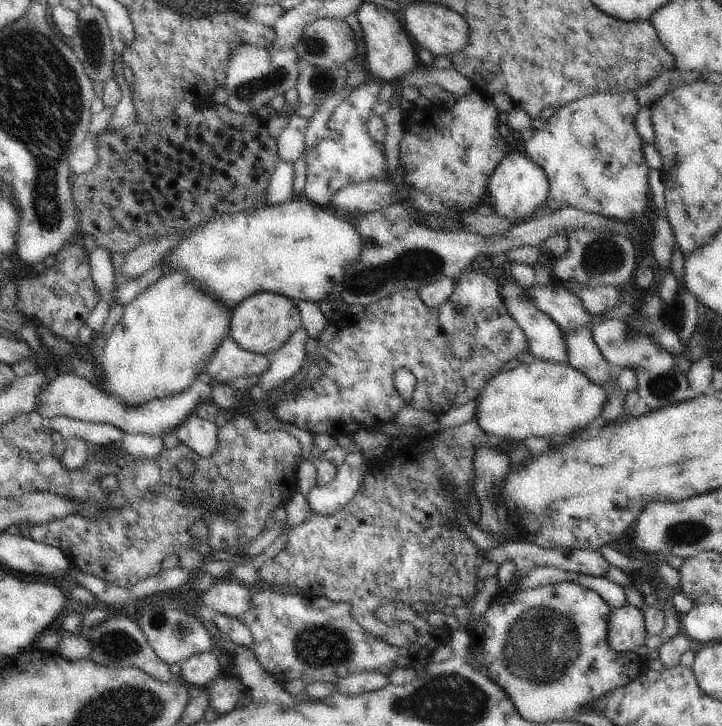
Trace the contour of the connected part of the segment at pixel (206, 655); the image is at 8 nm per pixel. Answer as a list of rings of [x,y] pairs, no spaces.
[[[206,651],[191,656],[180,664],[180,679],[188,686],[206,689],[217,676],[224,673],[224,667],[220,665],[217,655],[214,651]]]

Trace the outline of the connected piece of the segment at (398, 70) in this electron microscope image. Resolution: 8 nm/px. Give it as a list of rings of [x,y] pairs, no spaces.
[[[366,2],[359,6],[357,18],[367,44],[366,58],[372,79],[391,84],[395,80],[402,80],[416,68],[417,52],[415,46],[410,44],[408,32],[401,21],[401,16],[381,6]]]

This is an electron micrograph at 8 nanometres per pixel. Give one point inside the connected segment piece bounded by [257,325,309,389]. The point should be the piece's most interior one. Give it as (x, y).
(286, 361)

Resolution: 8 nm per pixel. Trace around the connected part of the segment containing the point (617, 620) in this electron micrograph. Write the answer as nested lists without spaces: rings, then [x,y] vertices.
[[[628,602],[611,612],[608,628],[609,645],[617,651],[627,653],[644,647],[648,638],[643,610]]]

